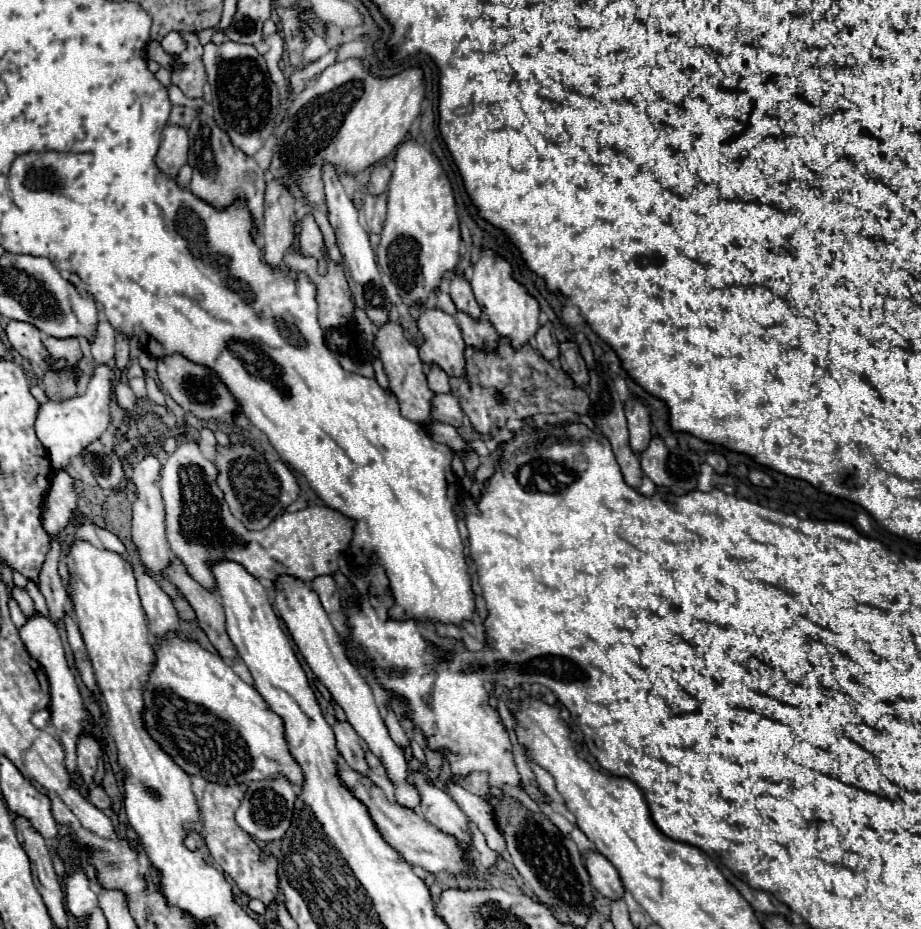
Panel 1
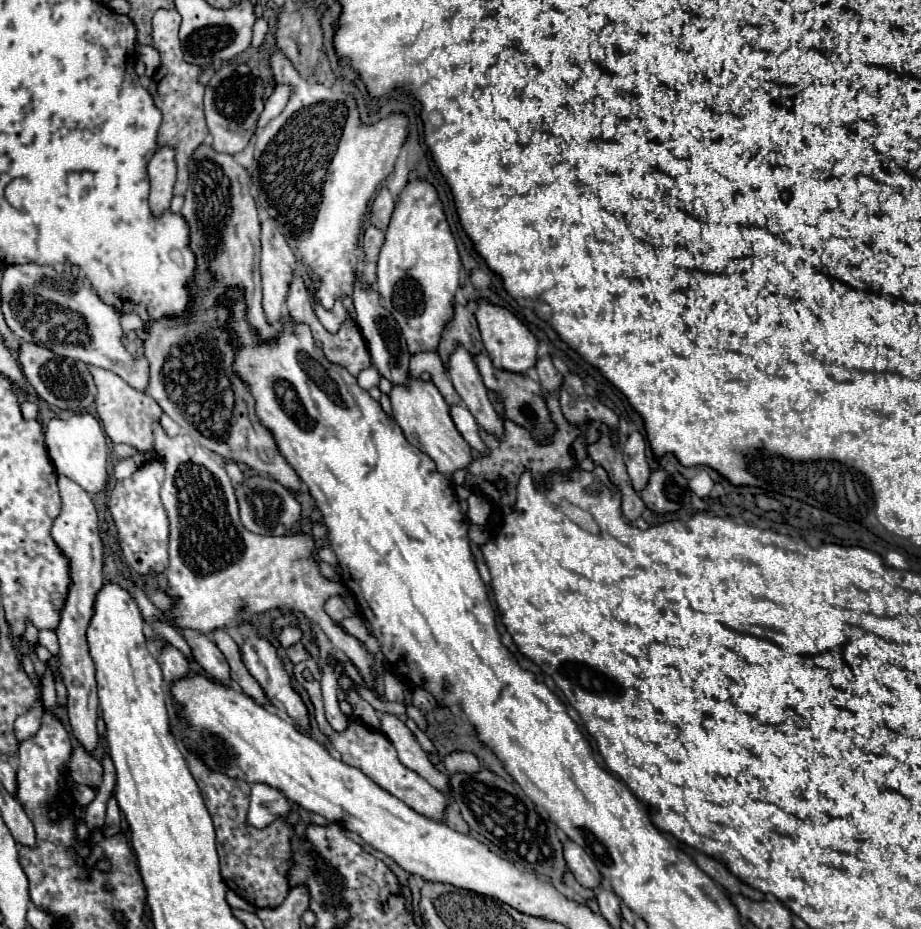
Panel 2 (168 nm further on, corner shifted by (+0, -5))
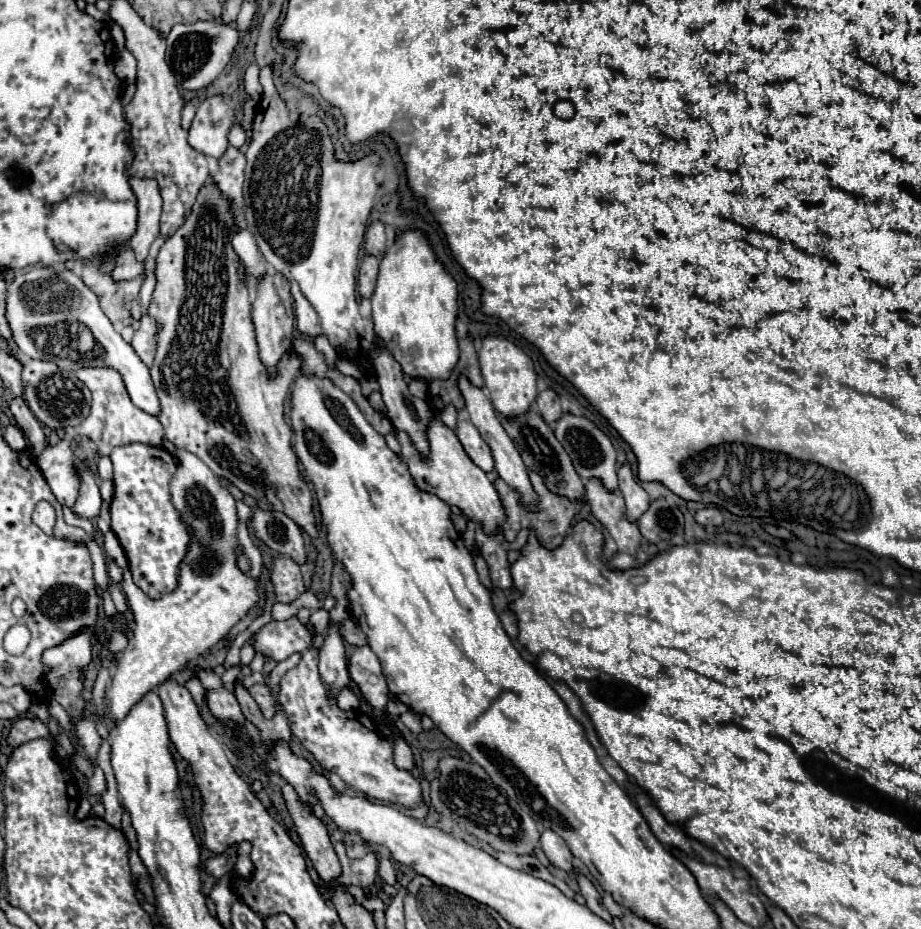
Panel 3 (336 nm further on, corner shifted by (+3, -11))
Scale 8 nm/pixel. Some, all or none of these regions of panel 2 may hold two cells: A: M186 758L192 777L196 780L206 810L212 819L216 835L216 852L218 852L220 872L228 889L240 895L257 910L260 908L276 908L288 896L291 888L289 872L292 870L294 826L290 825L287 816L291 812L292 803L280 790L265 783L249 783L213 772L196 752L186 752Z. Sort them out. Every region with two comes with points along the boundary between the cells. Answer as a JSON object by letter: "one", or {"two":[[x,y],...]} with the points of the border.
{"A":{"two":[[250,785],[246,814],[246,820],[250,824],[263,828],[279,816],[286,818]]}}

